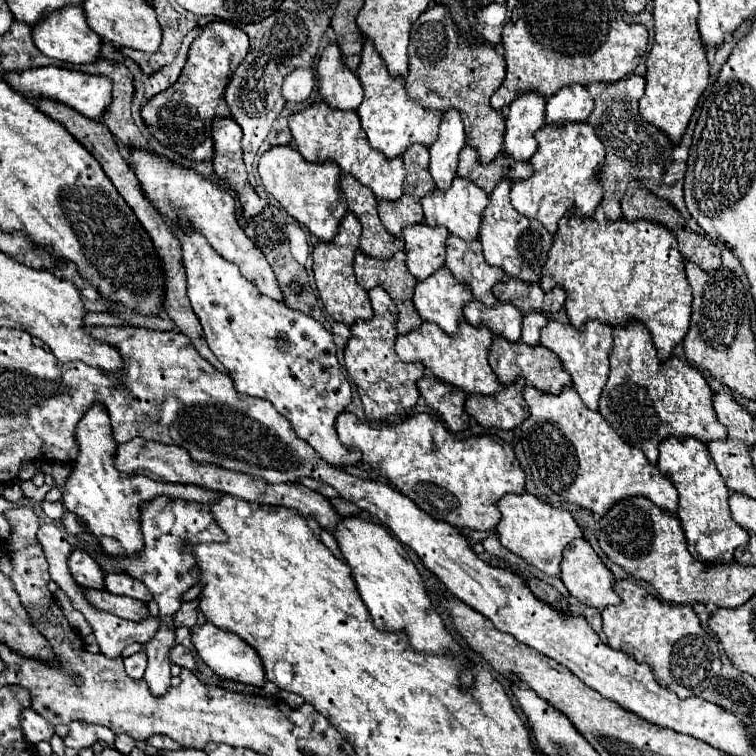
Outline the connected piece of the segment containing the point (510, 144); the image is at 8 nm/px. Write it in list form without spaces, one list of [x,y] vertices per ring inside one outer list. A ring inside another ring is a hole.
[[[538,91],[520,93],[506,111],[506,137],[504,153],[512,155],[516,161],[528,161],[538,143],[534,133],[544,125],[544,105],[546,99]]]

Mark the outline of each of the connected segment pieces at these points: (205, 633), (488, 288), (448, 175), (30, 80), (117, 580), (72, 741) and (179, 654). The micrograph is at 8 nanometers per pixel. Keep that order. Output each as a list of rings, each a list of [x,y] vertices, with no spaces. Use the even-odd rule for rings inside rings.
[[[210,623],[204,625],[194,625],[190,627],[190,635],[192,635],[192,645],[196,649],[196,653],[200,655],[200,659],[222,679],[232,679],[232,681],[240,681],[240,683],[250,683],[250,685],[262,685],[266,681],[266,673],[262,669],[262,661],[258,659],[258,653],[254,653],[254,649],[250,649],[250,645],[246,645],[240,637],[236,637],[230,631],[222,631]]]
[[[450,235],[446,245],[446,267],[458,277],[458,281],[472,287],[472,295],[484,305],[496,305],[492,295],[492,285],[502,281],[504,271],[488,265],[482,255],[480,241],[462,241],[460,237]]]
[[[458,109],[446,111],[440,123],[440,133],[434,145],[430,145],[430,173],[438,189],[448,189],[456,175],[458,153],[466,145],[464,123]]]
[[[38,67],[38,69],[6,73],[6,79],[8,79],[8,83],[12,83],[12,89],[20,91],[28,99],[52,97],[90,119],[100,119],[106,105],[110,105],[110,101],[112,101],[112,81],[106,75],[88,75],[88,73],[62,69],[62,67]]]
[[[106,573],[104,583],[106,583],[106,591],[110,591],[110,593],[128,595],[128,597],[140,599],[144,603],[148,603],[152,599],[152,593],[146,589],[146,585],[126,573]]]
[[[74,721],[70,723],[70,735],[64,739],[66,747],[72,749],[86,749],[92,747],[96,741],[104,741],[106,745],[114,743],[114,731],[102,727],[102,725],[92,725],[92,723],[82,723],[82,721]]]
[[[176,645],[170,655],[172,655],[172,663],[176,663],[176,665],[180,665],[180,667],[184,667],[184,669],[190,669],[192,673],[198,671],[196,657],[194,657],[184,645]]]

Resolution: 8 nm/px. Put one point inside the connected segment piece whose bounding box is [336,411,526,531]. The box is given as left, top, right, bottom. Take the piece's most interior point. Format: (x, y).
(459, 481)

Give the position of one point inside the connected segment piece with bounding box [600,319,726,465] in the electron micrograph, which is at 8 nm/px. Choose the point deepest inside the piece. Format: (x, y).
(645, 400)

